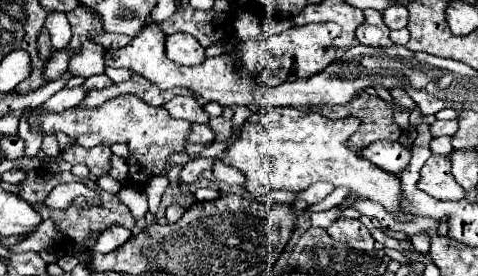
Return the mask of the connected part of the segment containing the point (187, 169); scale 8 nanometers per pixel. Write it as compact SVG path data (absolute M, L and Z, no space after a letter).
M199 157L199 159L191 159L183 169L181 169L181 183L195 183L195 179L203 173L203 171L207 171L207 169L213 169L213 165L215 165L215 161L217 161L217 157L215 159L205 159L205 157Z

